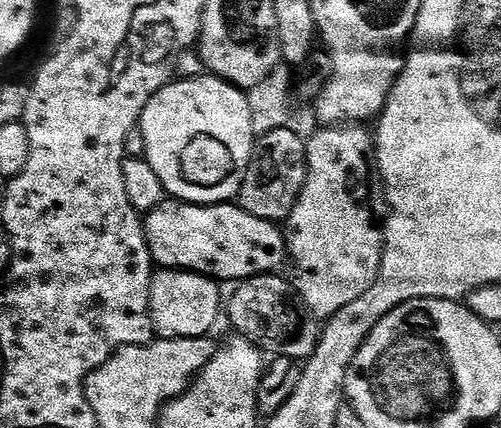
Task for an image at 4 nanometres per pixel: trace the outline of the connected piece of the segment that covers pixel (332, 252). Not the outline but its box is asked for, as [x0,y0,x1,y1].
[287,122,385,318]

